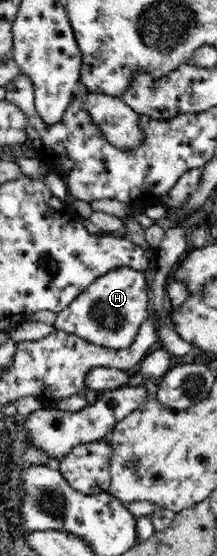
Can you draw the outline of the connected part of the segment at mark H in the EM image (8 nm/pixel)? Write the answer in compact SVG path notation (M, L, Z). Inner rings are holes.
M122 267L94 280L69 307L57 314L54 329L77 334L87 342L113 351L127 349L143 322L149 322L149 285L144 273Z

